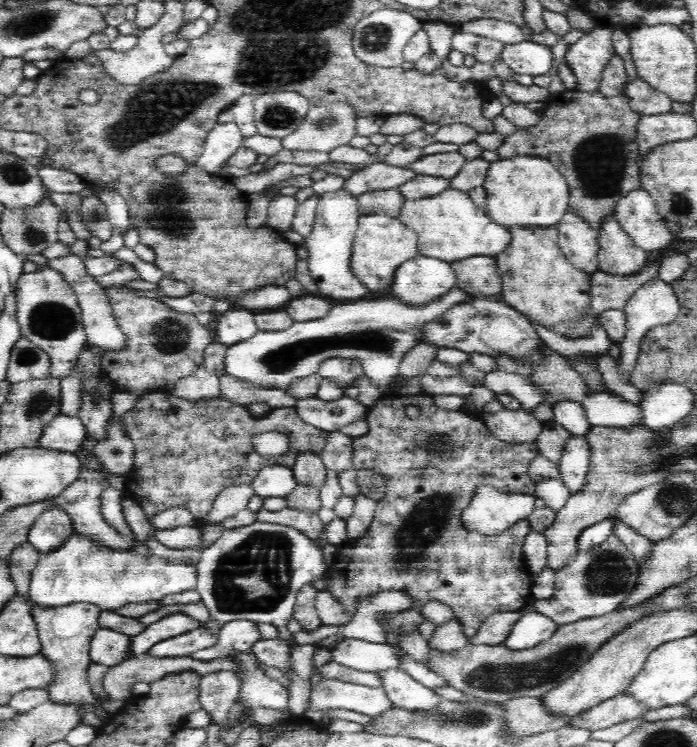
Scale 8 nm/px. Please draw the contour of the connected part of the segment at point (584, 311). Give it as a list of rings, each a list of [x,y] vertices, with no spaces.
[[[508,227],[511,232],[511,244],[506,250],[495,256],[497,267],[503,282],[500,292],[501,298],[506,304],[514,307],[518,312],[524,313],[533,323],[548,328],[568,340],[584,338],[592,332],[594,326],[598,326],[598,315],[592,313],[590,304],[591,274],[574,266],[565,256],[557,243],[558,228],[550,227]]]

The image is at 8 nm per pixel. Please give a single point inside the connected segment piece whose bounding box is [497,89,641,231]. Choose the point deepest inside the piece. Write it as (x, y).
(592, 139)

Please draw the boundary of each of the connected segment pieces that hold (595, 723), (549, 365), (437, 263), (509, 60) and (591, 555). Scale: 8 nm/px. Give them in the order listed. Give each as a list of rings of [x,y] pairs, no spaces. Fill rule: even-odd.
[[[622,692],[598,703],[597,706],[581,711],[576,718],[569,721],[569,726],[574,729],[600,730],[600,728],[610,728],[614,724],[638,718],[645,712],[645,706],[634,701],[632,697],[626,697]]]
[[[542,343],[541,350],[544,352],[544,362],[533,368],[530,376],[532,383],[544,389],[546,398],[544,402],[530,410],[534,418],[546,422],[551,419],[550,408],[560,400],[582,402],[588,396],[590,389],[584,379],[570,367],[569,362],[554,349],[550,349],[546,343]]]
[[[419,254],[403,262],[393,275],[393,280],[393,296],[401,304],[416,308],[436,302],[455,290],[457,274],[451,263]]]
[[[533,41],[505,44],[501,59],[516,74],[530,74],[532,77],[549,74],[554,66],[550,46]]]
[[[616,535],[609,536],[606,542],[590,548],[590,550],[576,550],[576,554],[557,570],[555,574],[554,595],[547,600],[534,600],[534,611],[544,614],[556,625],[568,625],[580,620],[598,617],[616,611],[634,590],[638,580],[640,564],[632,557],[630,549]]]

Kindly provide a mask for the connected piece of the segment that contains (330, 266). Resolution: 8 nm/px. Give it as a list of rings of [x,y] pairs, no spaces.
[[[330,189],[328,194],[322,194],[318,200],[318,211],[316,212],[314,227],[310,234],[305,237],[304,245],[309,254],[308,266],[314,282],[318,285],[318,292],[336,300],[360,300],[366,298],[370,292],[370,287],[366,285],[351,270],[351,256],[353,242],[355,241],[356,230],[359,228],[360,207],[358,198],[348,190]]]

